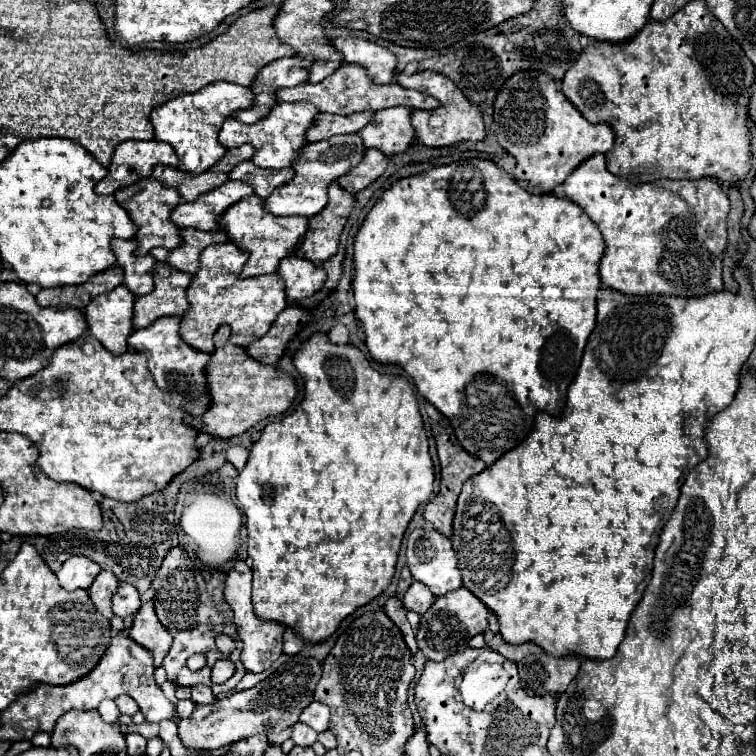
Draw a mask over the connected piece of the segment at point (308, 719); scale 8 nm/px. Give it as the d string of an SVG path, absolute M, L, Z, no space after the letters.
M310 703L302 715L300 715L300 723L306 723L308 727L312 727L314 731L322 733L328 729L328 723L330 723L330 709L324 705L324 703Z

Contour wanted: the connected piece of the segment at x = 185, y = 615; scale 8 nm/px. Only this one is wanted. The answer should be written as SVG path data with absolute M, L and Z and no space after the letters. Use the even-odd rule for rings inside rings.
M174 547L168 551L168 555L164 557L158 573L152 579L152 589L154 589L154 609L156 609L156 617L160 619L160 623L168 629L168 633L174 637L172 649L168 653L168 657L164 659L164 669L168 673L168 681L176 683L176 685L184 685L184 687L192 687L192 685L208 685L216 697L228 695L238 681L244 677L246 669L240 661L240 641L236 639L236 627L234 627L234 613L230 609L230 605L224 599L224 579L226 573L222 571L208 571L208 569L196 569L192 559L188 557L188 553L182 547ZM216 635L228 635L234 639L236 647L230 655L224 655L216 649L214 645L214 637ZM194 653L204 653L208 657L208 663L204 669L192 673L186 667L186 659ZM218 659L230 659L236 665L236 673L232 675L232 679L228 679L222 685L216 685L210 681L210 671L212 665Z

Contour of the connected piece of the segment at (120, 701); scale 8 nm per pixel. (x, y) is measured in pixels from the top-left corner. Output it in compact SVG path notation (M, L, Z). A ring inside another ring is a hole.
M120 695L120 697L116 697L114 699L114 703L118 705L118 709L120 709L120 713L126 713L126 715L134 715L136 711L138 711L138 705L132 701L132 697L128 697L128 695Z

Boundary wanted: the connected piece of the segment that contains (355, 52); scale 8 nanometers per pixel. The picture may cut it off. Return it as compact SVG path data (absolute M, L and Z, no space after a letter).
M338 37L332 43L344 55L346 63L362 65L376 83L390 83L394 79L398 59L386 47L364 37Z

